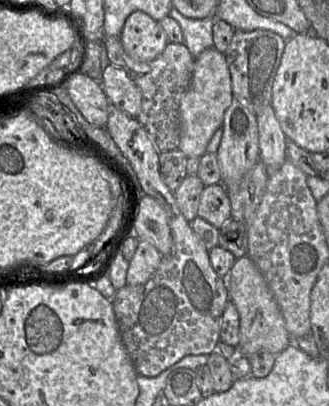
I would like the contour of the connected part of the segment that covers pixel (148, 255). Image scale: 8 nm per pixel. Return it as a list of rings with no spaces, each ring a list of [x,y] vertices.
[[[139,240],[134,257],[129,263],[126,285],[145,284],[157,270],[161,259],[160,252],[150,242]]]

